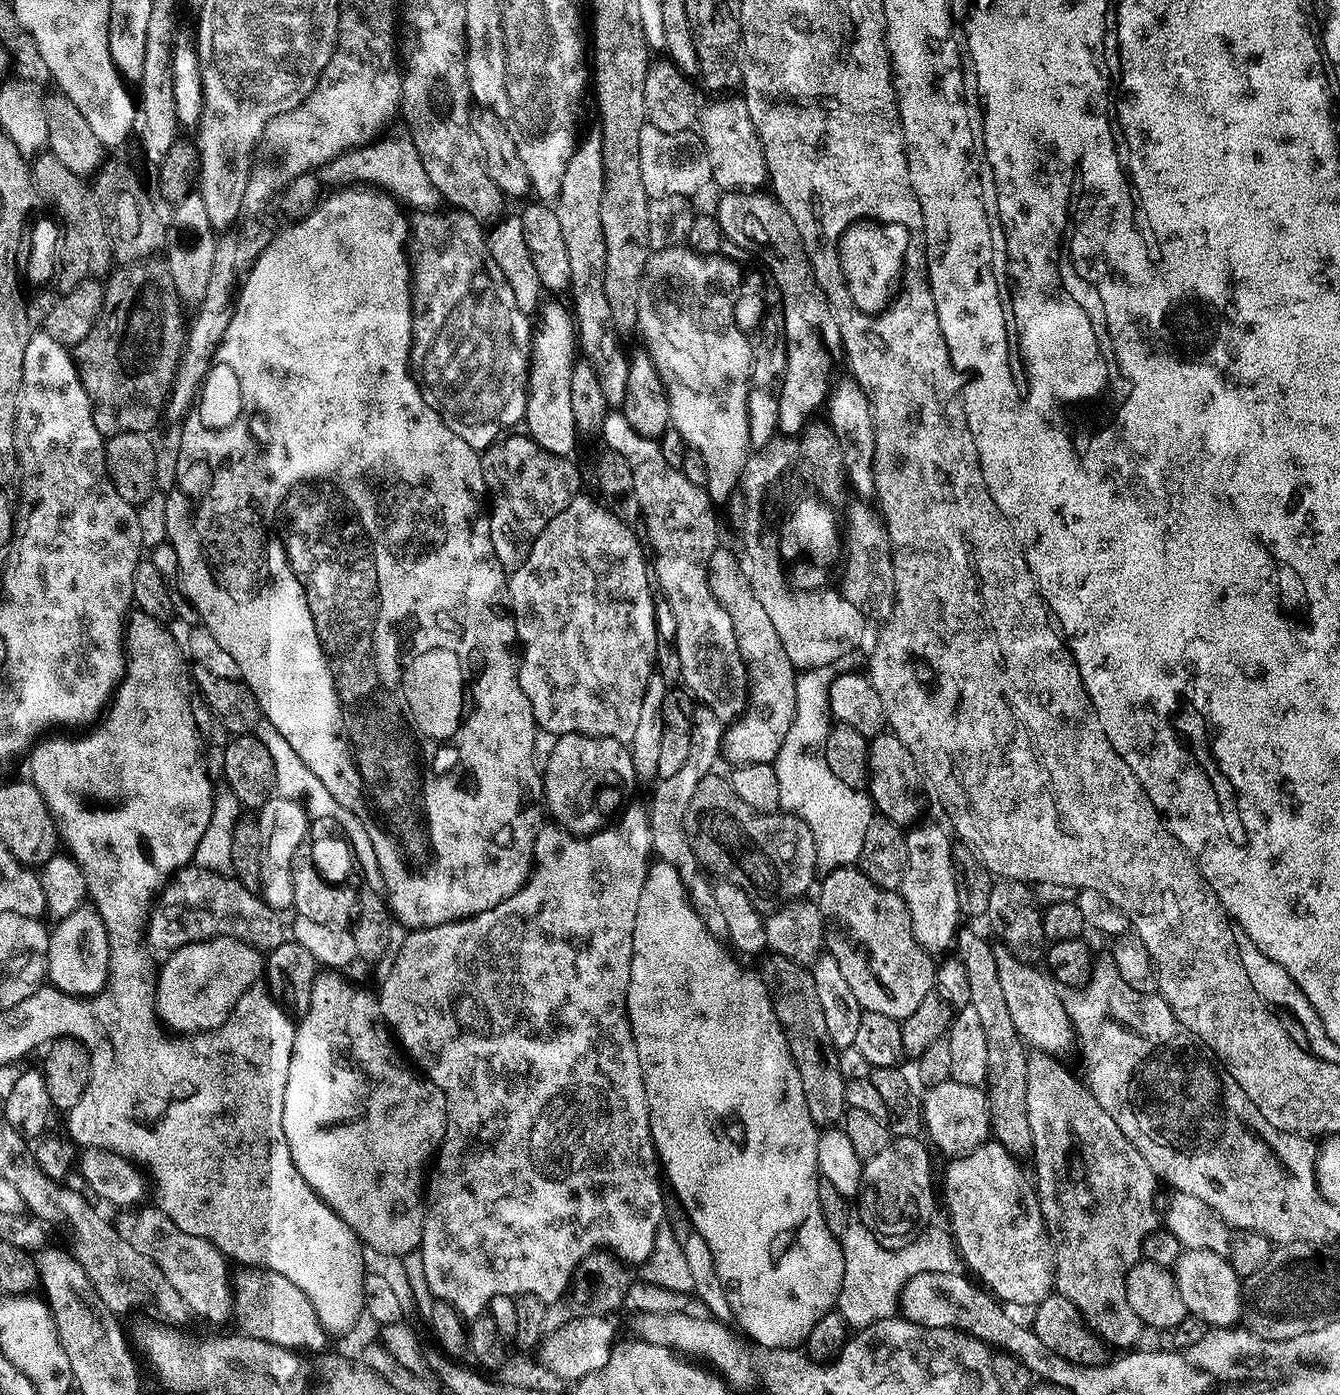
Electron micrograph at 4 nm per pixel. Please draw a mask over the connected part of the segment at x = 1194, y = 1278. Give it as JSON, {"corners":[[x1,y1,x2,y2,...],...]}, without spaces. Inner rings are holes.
{"corners":[[1183,1249,1176,1260,1174,1275,1178,1282,1178,1290,1182,1294,1182,1302,1189,1313,1202,1319,1209,1326,1226,1328,1235,1325,1241,1319,1240,1286,1241,1277,1228,1265,1227,1259,1210,1250]]}

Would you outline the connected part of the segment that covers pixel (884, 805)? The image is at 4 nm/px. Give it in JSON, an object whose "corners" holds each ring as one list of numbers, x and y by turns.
{"corners":[[885,730,878,736,871,737,868,745,868,786,867,795,871,796,875,811,885,816,890,822,901,826,912,826,920,816,920,784,922,788,922,773,920,765,916,763,914,754,902,746,902,742,891,731]]}

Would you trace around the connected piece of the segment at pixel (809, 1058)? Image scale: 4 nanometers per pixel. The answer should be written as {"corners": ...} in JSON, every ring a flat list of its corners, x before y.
{"corners":[[768,954,764,960,764,969,759,969,758,975,772,998,776,1021,784,1031,798,1078,802,1078,806,1110,810,1110,810,1118,817,1126,830,1126,843,1121,846,1111,845,1078,840,1069,840,1053,830,1038,830,1030,826,1030,826,1014,822,1014,818,986,814,986,811,971,788,958,784,954]]}

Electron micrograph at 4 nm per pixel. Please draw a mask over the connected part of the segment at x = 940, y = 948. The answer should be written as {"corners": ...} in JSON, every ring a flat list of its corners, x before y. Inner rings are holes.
{"corners":[[915,827,908,836,908,869,900,883,912,919,912,929,918,942,930,954,944,954,953,947,958,935,956,923,962,920,958,906,958,890,954,890,952,873,952,845,949,833,940,828]]}

